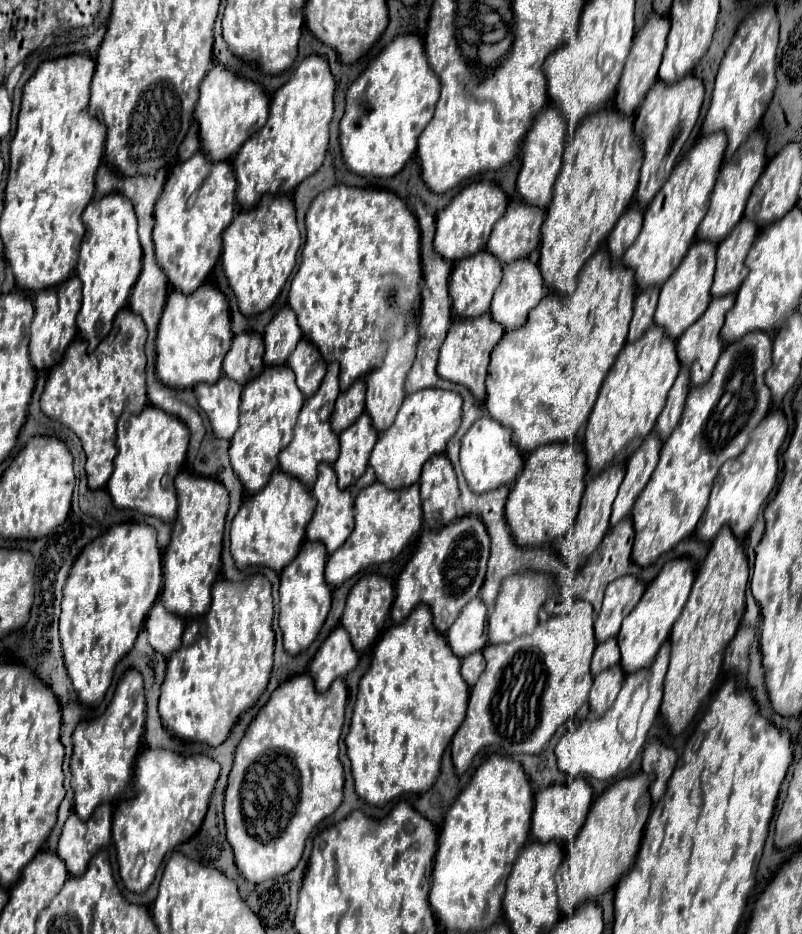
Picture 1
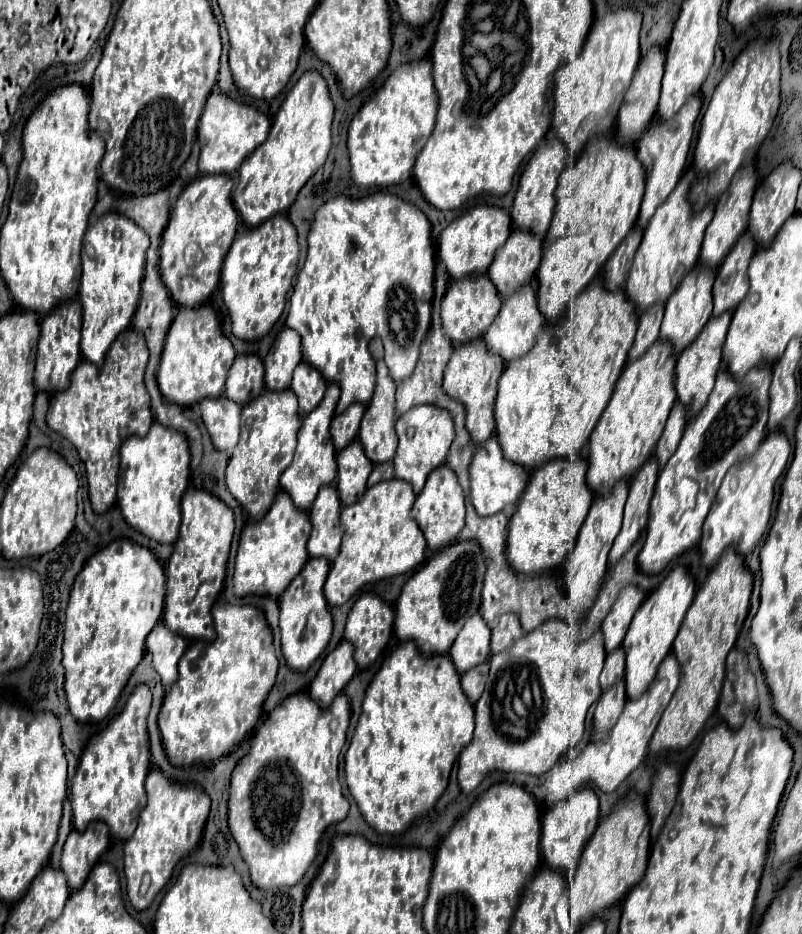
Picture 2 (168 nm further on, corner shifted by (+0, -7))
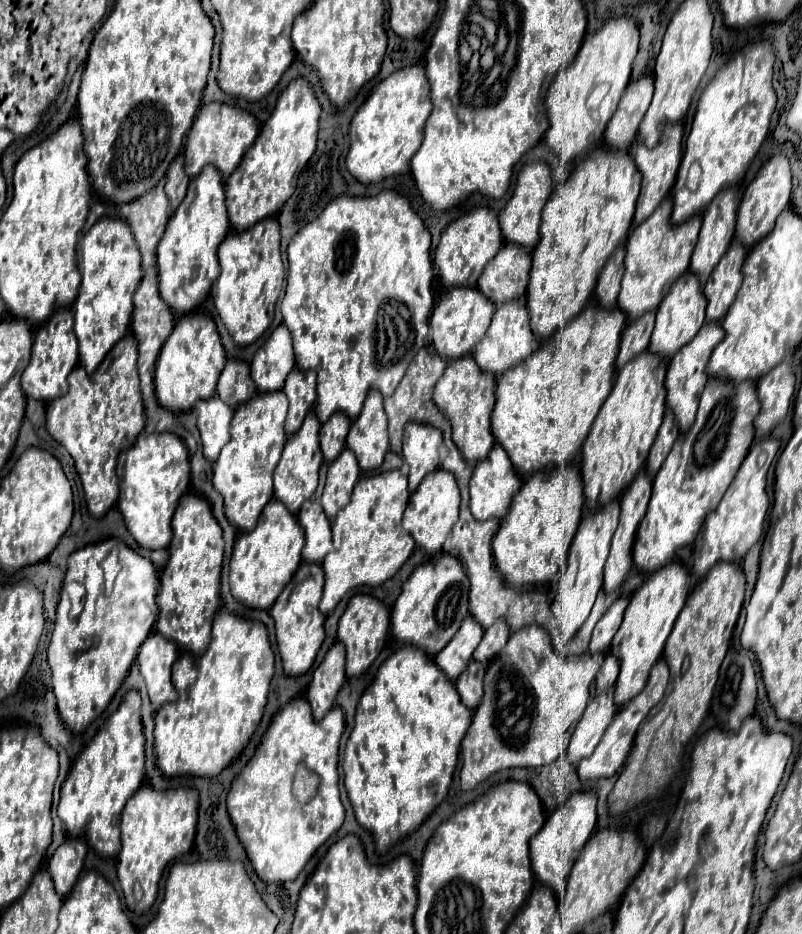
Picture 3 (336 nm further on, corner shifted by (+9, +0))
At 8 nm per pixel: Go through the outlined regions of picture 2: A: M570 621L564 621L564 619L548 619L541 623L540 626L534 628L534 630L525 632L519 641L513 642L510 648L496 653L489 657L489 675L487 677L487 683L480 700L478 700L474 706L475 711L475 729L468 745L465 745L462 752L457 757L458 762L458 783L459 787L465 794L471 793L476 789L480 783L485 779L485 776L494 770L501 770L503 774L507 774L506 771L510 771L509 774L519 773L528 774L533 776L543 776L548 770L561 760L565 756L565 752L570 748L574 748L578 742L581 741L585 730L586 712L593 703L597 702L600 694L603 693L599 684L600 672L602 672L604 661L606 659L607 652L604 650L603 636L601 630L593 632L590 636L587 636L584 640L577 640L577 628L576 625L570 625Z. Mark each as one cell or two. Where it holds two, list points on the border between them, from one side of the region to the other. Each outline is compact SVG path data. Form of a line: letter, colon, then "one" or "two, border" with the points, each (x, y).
A: one

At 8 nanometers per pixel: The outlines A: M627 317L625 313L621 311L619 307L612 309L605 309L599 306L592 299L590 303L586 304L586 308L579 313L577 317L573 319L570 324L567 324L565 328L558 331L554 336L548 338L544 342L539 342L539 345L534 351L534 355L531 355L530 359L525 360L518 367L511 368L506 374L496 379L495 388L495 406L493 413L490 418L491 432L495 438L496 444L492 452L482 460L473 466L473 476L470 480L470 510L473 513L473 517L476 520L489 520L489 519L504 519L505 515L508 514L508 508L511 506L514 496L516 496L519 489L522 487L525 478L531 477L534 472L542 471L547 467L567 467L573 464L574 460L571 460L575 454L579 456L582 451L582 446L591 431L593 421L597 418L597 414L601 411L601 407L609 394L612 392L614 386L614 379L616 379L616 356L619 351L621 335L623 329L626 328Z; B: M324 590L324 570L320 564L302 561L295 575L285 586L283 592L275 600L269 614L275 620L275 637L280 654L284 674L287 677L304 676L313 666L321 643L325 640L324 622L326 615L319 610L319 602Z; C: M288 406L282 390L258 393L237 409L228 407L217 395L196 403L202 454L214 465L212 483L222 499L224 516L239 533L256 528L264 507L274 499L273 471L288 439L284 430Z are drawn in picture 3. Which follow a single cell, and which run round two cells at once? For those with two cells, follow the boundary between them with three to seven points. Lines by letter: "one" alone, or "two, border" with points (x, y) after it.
A: two, border (496, 443), (509, 456), (513, 469), (524, 478)
B: one
C: two, border (234, 409), (229, 424), (230, 438), (220, 450), (218, 458), (214, 463)

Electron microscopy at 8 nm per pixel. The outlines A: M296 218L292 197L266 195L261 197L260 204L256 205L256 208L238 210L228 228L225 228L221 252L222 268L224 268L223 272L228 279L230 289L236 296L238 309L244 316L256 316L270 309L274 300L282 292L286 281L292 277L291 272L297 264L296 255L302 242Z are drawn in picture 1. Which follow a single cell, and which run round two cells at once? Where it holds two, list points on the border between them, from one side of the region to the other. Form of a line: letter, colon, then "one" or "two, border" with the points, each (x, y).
A: one

